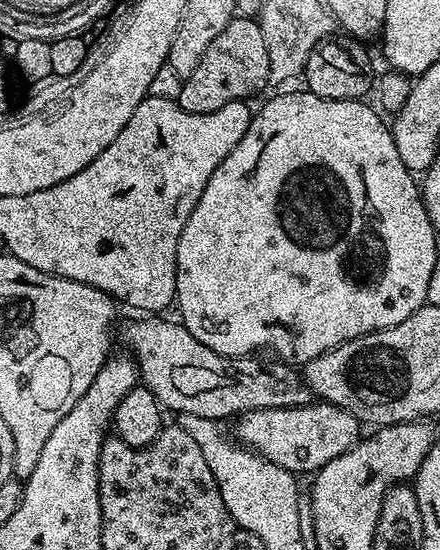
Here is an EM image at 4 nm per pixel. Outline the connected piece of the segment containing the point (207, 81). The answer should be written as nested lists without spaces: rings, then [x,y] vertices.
[[[236,18],[204,50],[195,72],[181,81],[182,89],[176,93],[176,99],[181,108],[192,114],[212,114],[212,110],[220,110],[220,106],[228,106],[233,100],[249,101],[269,80],[268,46],[264,46],[257,19]]]

